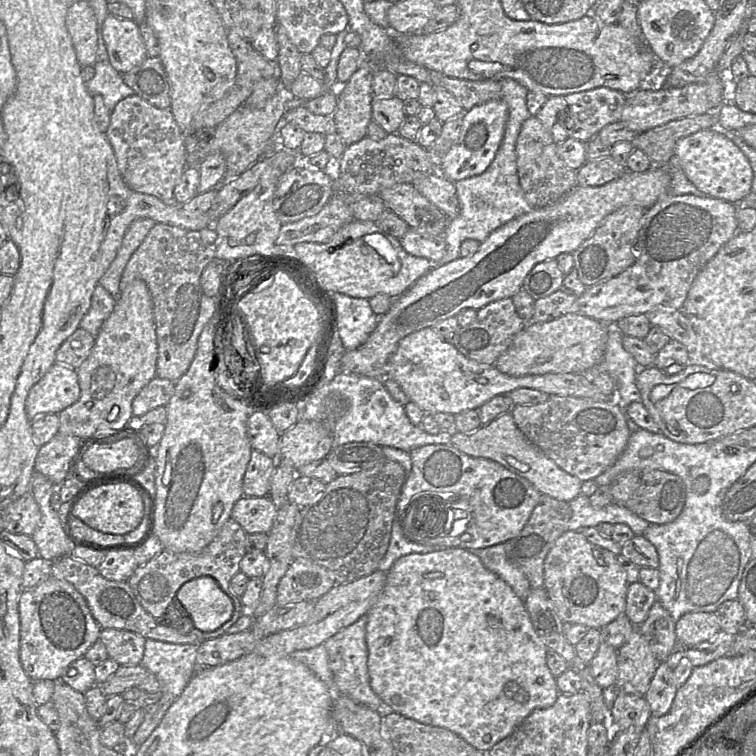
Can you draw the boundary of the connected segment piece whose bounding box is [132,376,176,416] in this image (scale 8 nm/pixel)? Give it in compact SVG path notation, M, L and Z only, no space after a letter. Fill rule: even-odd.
M159 377L153 378L135 397L133 416L141 416L160 406L166 406L175 391L176 382Z

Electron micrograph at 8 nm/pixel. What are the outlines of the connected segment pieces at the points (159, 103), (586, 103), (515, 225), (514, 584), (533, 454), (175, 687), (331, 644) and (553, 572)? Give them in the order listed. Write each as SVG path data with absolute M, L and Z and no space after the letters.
M147 57L141 64L122 74L123 82L135 95L159 109L170 109L170 83L159 57Z
M607 87L572 93L564 96L569 120L566 131L569 138L588 142L606 125L619 121L626 95Z
M653 166L644 172L627 170L616 180L595 187L575 186L558 201L512 219L493 231L480 243L478 251L469 257L459 257L443 266L431 269L419 278L407 291L393 300L389 310L379 317L374 331L364 344L354 350L346 350L341 359L341 372L367 376L382 380L388 377L388 361L396 351L398 343L407 335L424 328L433 327L440 321L456 316L461 310L479 310L487 304L512 298L520 290L524 279L539 263L556 259L561 253L573 253L595 232L606 216L628 205L636 205L645 210L652 207L660 198L669 195L670 174L663 166Z
M504 543L470 550L476 554L484 566L502 578L524 602L531 590L527 576L508 558Z
M511 412L499 415L489 424L470 433L454 432L450 444L461 452L476 458L495 461L507 470L525 478L543 495L570 502L581 494L582 482L562 470L519 430Z
M146 639L144 656L140 665L156 676L161 686L162 695L157 703L145 708L145 719L131 739L135 745L141 746L147 740L197 672L198 666L195 660L198 649L199 645L196 644L174 644Z
M367 614L355 623L342 629L324 642L327 649L329 668L333 674L335 695L344 695L353 701L378 711L381 716L394 712L376 695L370 685L368 673L368 649L366 643Z
M577 530L564 532L544 560L544 588L563 623L603 628L625 613L628 585L617 555L591 543Z

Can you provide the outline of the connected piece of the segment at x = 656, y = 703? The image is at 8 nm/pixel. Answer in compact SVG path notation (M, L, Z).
M666 661L659 662L644 696L653 716L662 716L670 710L677 688L673 669Z

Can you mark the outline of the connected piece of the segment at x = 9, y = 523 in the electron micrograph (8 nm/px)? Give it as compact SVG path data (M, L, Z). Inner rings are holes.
M31 492L10 503L2 514L2 527L12 534L32 536L40 521L40 508Z

